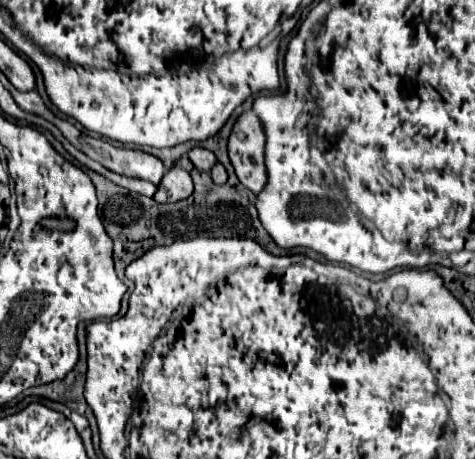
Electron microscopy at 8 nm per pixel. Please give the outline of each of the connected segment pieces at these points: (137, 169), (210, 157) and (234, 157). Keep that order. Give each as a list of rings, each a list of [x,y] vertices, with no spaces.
[[[55,118],[53,124],[63,132],[63,136],[83,154],[97,160],[105,168],[121,174],[121,176],[133,176],[141,180],[149,180],[153,184],[159,184],[165,168],[163,162],[143,150],[131,150],[131,148],[119,148],[105,140],[95,140],[87,134],[81,134],[73,124],[69,124],[63,118]]]
[[[193,148],[193,150],[189,152],[189,160],[191,160],[199,170],[205,170],[205,172],[209,172],[209,170],[217,164],[215,154],[209,152],[209,150],[205,150],[205,148]]]
[[[243,112],[229,136],[229,158],[239,182],[259,194],[267,184],[265,130],[253,112]]]

